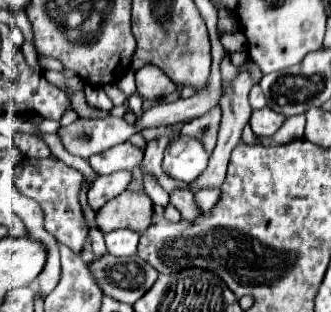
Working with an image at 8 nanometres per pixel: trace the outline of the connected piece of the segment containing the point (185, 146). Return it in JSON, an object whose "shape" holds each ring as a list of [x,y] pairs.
{"shape":[[[177,137],[165,149],[163,171],[179,181],[195,181],[207,167],[209,155],[201,141],[191,137]]]}

